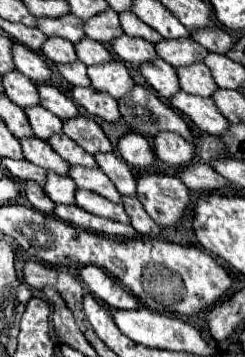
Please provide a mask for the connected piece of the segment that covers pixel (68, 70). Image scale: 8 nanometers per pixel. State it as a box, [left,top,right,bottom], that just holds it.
[57,61,89,87]

